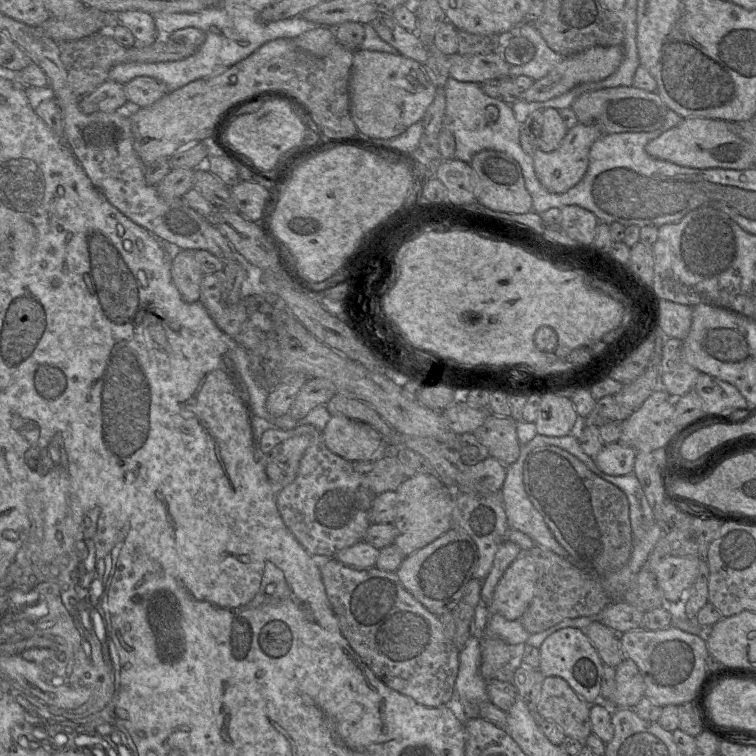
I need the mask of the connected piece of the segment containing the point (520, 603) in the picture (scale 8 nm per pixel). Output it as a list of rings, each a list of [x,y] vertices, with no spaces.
[[[527,552],[507,568],[495,588],[489,617],[497,613],[508,620],[520,620],[531,603],[536,587],[536,570]]]

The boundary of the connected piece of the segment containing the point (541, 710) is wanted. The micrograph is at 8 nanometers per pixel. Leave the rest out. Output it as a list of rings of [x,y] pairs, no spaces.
[[[557,676],[545,677],[535,711],[544,719],[554,722],[567,736],[584,743],[592,733],[590,721],[590,706],[562,678]]]

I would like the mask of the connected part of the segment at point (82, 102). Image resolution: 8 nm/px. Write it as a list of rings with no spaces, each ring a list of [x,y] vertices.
[[[105,80],[93,92],[79,100],[79,108],[84,114],[112,112],[127,102],[124,85],[113,80]]]

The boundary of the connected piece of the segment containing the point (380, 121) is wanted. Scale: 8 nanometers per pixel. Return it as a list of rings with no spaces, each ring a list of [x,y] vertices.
[[[357,49],[349,81],[350,114],[360,135],[391,139],[423,120],[432,104],[436,87],[427,66],[400,54]]]

